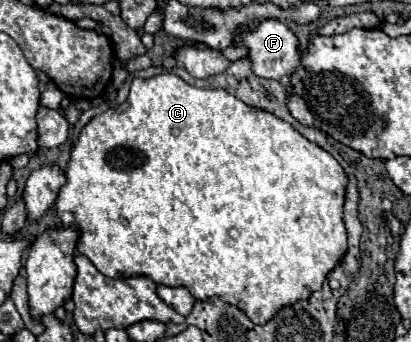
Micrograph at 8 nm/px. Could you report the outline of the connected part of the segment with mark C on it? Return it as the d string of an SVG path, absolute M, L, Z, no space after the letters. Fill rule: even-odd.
M162 74L148 80L134 78L126 102L94 116L82 128L78 142L70 152L64 176L66 184L60 188L56 214L62 220L62 226L72 226L78 230L80 238L76 250L84 254L104 276L148 276L156 284L186 286L196 300L218 298L220 302L238 306L254 324L266 324L282 306L294 304L296 300L306 300L310 292L320 290L326 274L340 264L346 252L346 228L342 222L346 174L342 166L326 150L306 140L288 122L278 120L274 114L264 110L250 112L250 106L230 92L194 88L174 74Z

